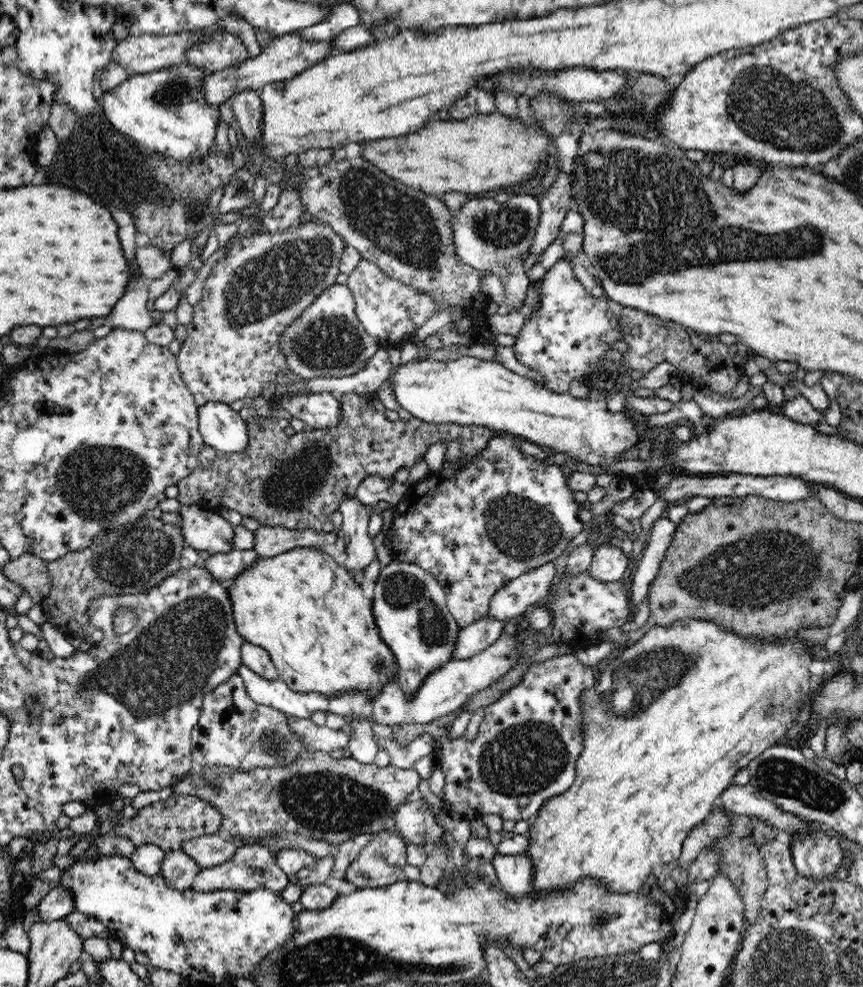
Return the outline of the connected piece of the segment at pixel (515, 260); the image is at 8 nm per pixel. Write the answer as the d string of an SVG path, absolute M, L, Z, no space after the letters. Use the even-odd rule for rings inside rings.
M514 195L500 204L493 198L468 198L468 202L454 213L452 218L452 241L455 258L482 274L496 274L506 287L506 300L499 305L498 315L507 315L523 307L530 281L523 263L530 255L530 244L536 236L540 220L540 201L529 195Z

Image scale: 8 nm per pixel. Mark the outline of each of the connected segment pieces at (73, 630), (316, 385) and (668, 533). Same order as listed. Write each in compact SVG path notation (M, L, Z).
M144 516L117 529L104 529L81 551L68 551L56 560L45 561L51 589L42 605L50 613L49 621L66 636L75 634L88 644L99 643L103 632L89 624L87 617L90 601L102 595L145 593L180 568L179 559L185 547L180 525Z
M382 347L364 368L350 376L342 378L310 378L307 382L308 393L329 392L341 396L343 394L367 394L378 390L392 372L392 362L388 352Z
M668 517L655 520L653 527L648 534L644 549L638 557L636 566L637 571L632 578L630 595L628 602L634 609L634 615L639 610L639 605L647 596L651 582L658 573L660 563L664 558L665 552L670 541L676 532L677 524Z

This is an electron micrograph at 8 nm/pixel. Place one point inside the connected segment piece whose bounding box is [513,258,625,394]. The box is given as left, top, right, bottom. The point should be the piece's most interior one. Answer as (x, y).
(566, 338)

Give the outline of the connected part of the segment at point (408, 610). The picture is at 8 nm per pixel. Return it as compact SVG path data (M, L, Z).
M397 558L380 571L372 610L380 636L396 659L399 685L410 700L428 674L452 660L461 627L450 614L443 586L422 567Z

